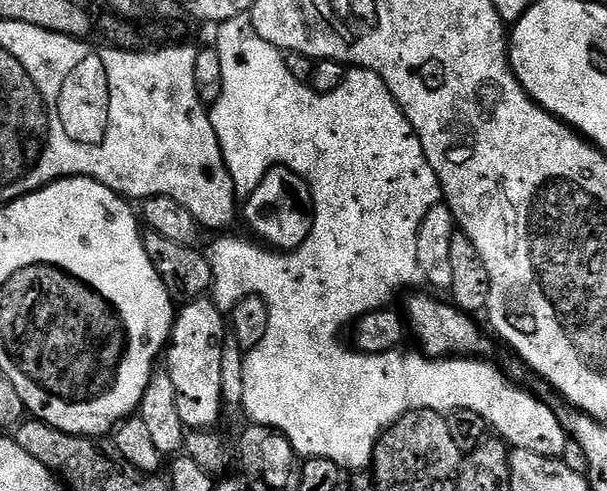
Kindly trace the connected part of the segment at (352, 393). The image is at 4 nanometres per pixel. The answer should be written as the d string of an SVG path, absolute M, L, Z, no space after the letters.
M252 16L240 17L239 19L227 19L227 23L216 26L215 33L217 33L217 42L215 42L215 48L219 55L219 63L223 67L223 91L219 95L219 99L211 107L209 118L211 123L215 127L215 135L219 139L219 147L223 151L223 159L225 160L225 166L227 171L231 175L233 180L233 186L237 192L238 198L244 199L249 197L255 191L255 187L259 187L259 183L265 176L268 175L270 169L274 167L280 167L282 169L290 169L295 171L295 175L299 175L307 183L307 187L311 191L311 199L313 200L313 226L311 231L307 235L307 239L300 245L298 249L292 251L266 251L264 248L256 249L249 241L232 241L231 238L225 237L222 241L214 243L210 249L207 249L207 256L209 258L209 266L211 267L211 279L213 284L211 286L211 300L214 301L219 307L232 307L237 305L245 297L261 297L263 303L267 307L267 335L263 335L263 339L255 346L255 348L248 350L245 353L245 366L243 367L243 399L241 400L240 408L245 409L245 413L249 416L248 420L255 425L266 425L272 429L278 429L285 438L291 443L291 447L296 451L298 458L308 459L310 457L318 457L319 459L331 459L331 463L341 466L342 470L345 471L365 471L372 466L373 453L377 450L377 442L381 440L383 434L392 429L396 425L397 420L401 418L405 413L410 413L413 409L433 409L437 413L444 413L446 415L454 413L456 409L466 409L467 411L475 411L475 415L483 415L483 419L489 425L490 430L498 438L504 439L513 449L522 449L523 451L535 451L535 455L543 455L544 457L555 457L561 459L565 453L565 448L568 447L571 442L571 438L568 433L565 432L565 428L559 423L557 418L556 408L551 404L544 405L539 398L533 393L528 393L525 389L520 389L517 385L512 385L499 370L493 365L484 365L484 360L478 359L473 355L458 355L456 357L426 357L424 353L420 351L414 351L414 353L401 353L402 351L394 351L392 353L362 353L360 351L354 351L348 349L347 346L341 342L341 332L345 328L352 326L354 322L365 316L367 313L373 313L376 309L386 308L390 304L389 300L396 295L400 289L409 289L412 285L422 284L423 278L421 275L421 268L419 267L419 259L415 255L415 243L417 242L417 236L419 235L419 227L423 223L423 215L427 215L427 211L431 211L431 207L435 207L441 200L441 184L439 179L435 175L435 171L431 171L431 163L427 163L427 155L423 155L423 143L419 143L419 139L415 135L415 131L411 127L411 123L407 123L407 115L403 115L403 111L395 103L395 99L391 95L391 91L387 91L387 83L383 83L383 79L379 79L379 75L375 75L371 71L366 69L354 69L350 68L346 72L343 83L339 87L335 87L335 91L330 93L316 93L306 82L295 79L295 75L291 75L291 71L287 71L287 63L285 62L285 53L280 49L276 49L271 43L267 43L267 39L263 39L253 30L253 19Z

